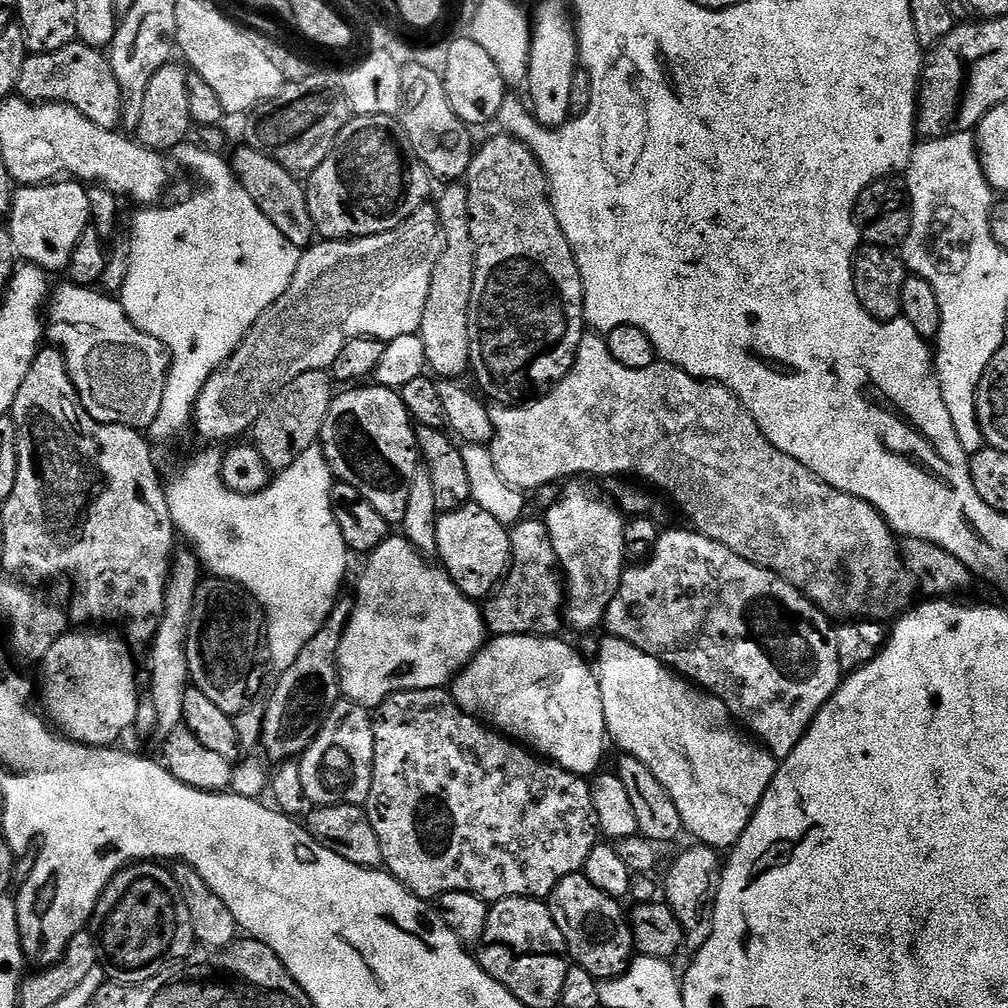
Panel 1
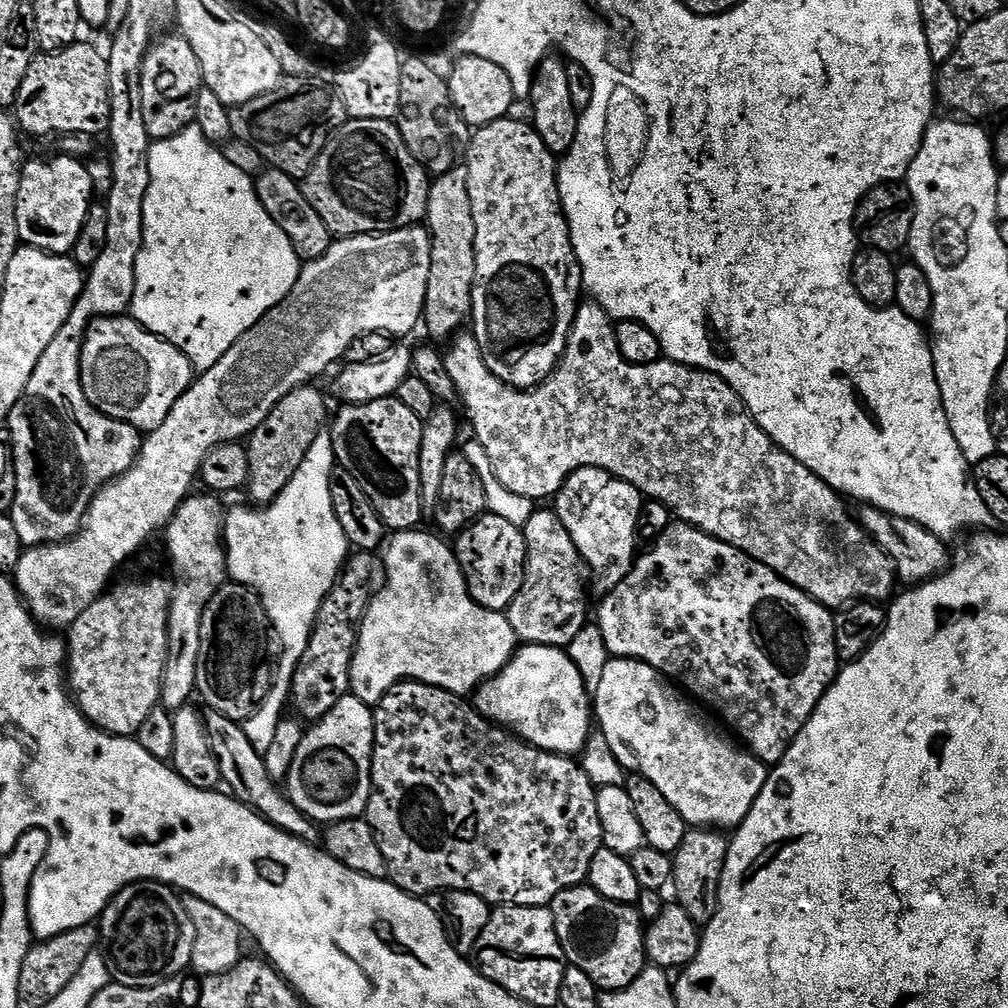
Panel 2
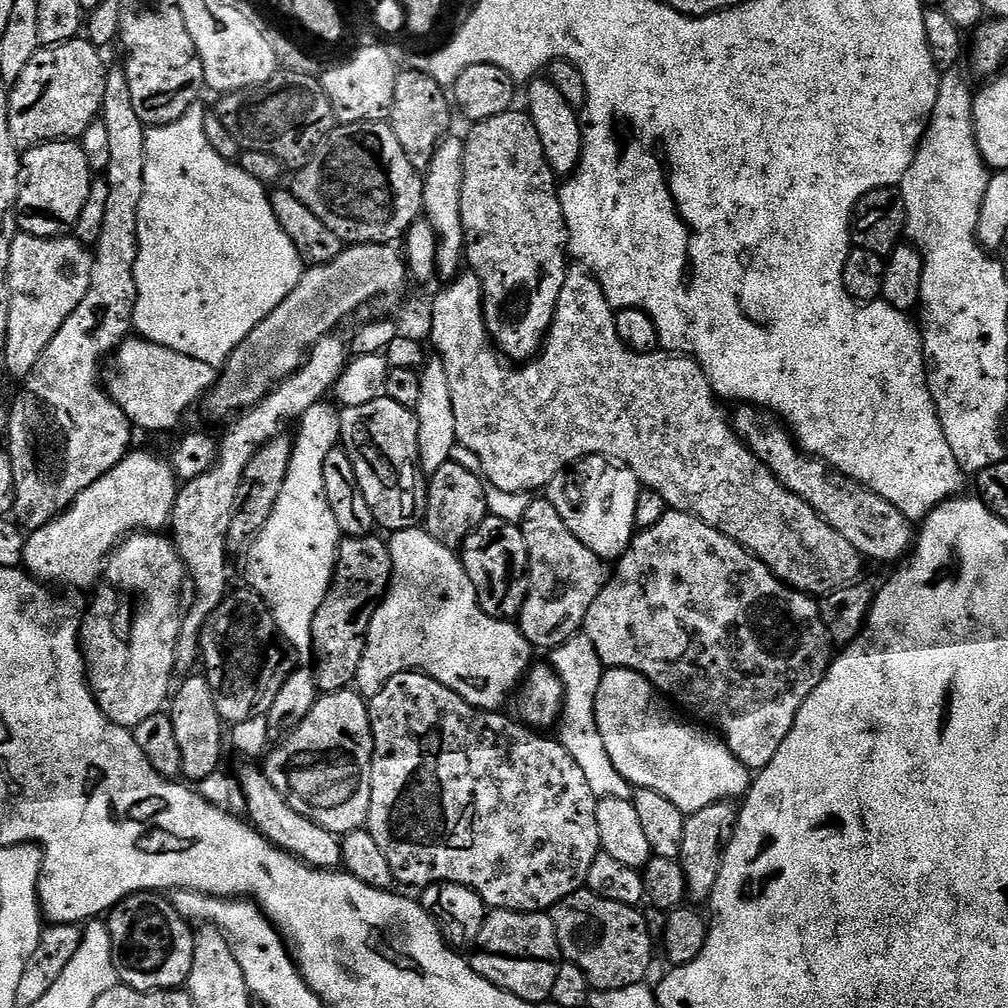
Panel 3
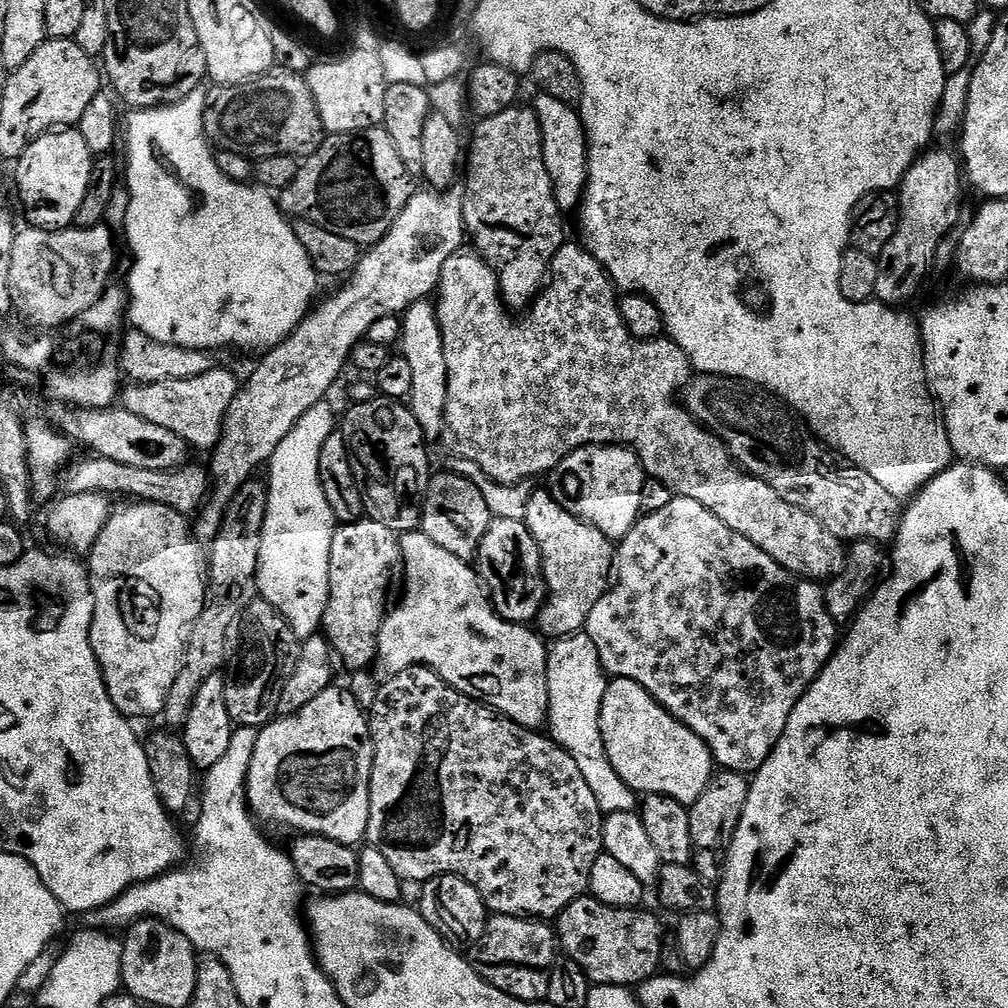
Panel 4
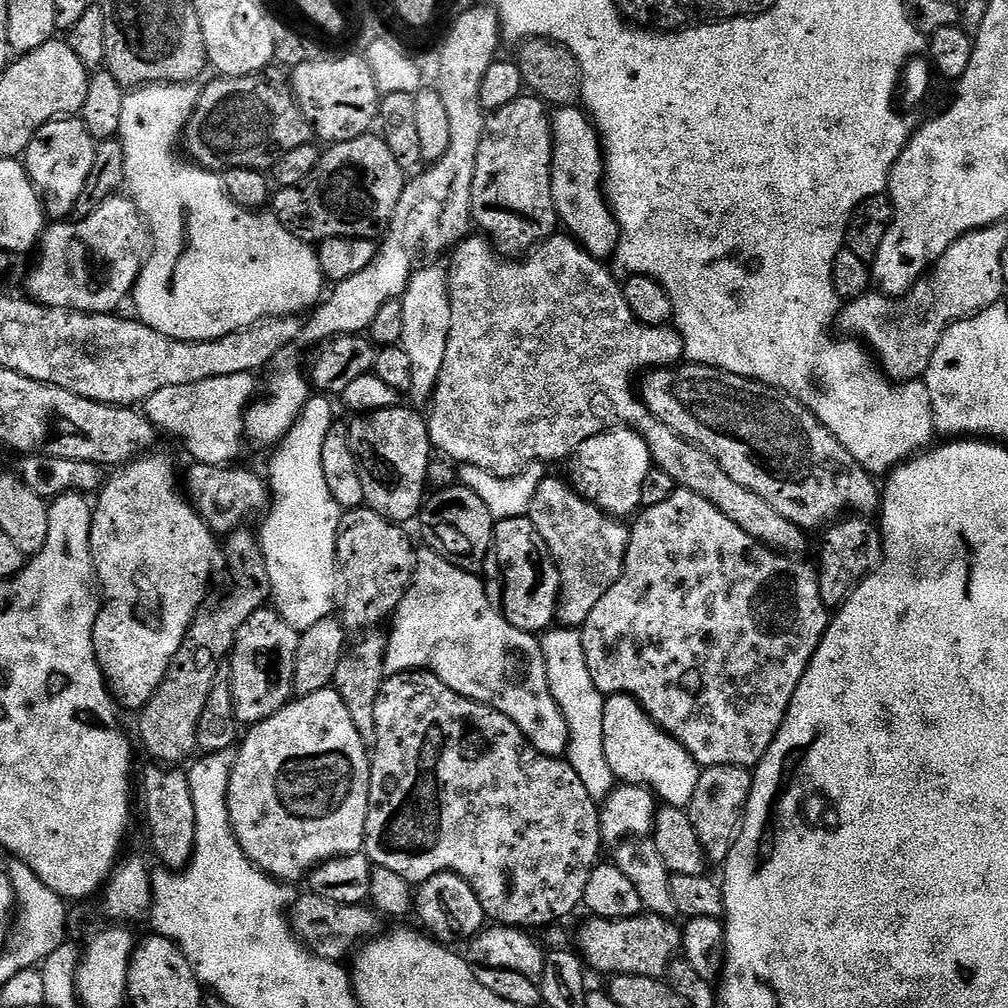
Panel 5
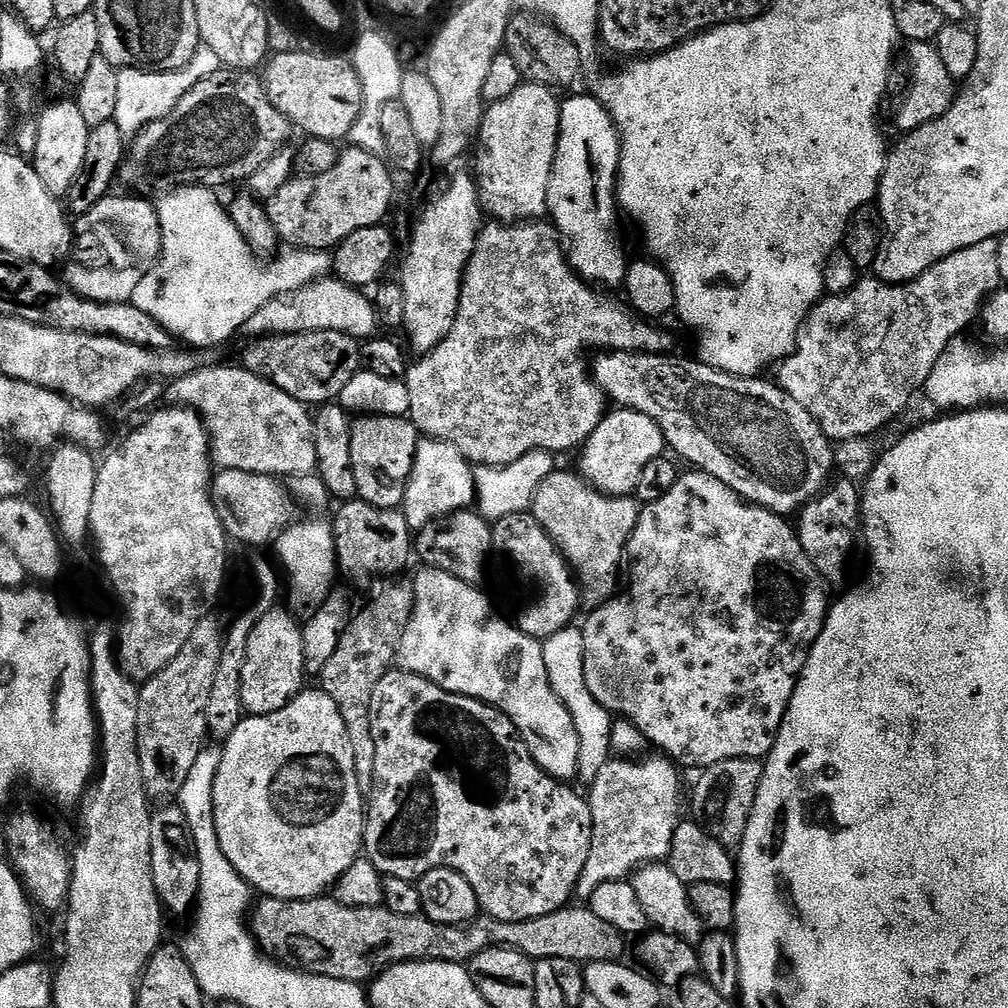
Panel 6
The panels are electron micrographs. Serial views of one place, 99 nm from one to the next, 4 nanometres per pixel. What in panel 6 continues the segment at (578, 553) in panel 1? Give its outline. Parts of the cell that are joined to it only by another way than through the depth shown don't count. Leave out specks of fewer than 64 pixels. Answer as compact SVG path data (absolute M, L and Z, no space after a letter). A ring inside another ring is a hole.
M622 407L612 411L605 415L598 430L594 430L582 445L578 472L593 488L608 496L632 496L642 470L654 458L665 455L664 435L654 421L646 418L646 414Z

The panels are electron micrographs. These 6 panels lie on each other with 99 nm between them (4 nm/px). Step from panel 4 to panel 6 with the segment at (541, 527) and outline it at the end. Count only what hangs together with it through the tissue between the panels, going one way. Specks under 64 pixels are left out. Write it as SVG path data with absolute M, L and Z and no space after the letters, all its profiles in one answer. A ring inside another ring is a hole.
M554 470L548 475L546 482L538 486L538 494L534 498L530 514L544 527L546 534L550 534L550 538L568 561L568 567L574 573L583 603L588 603L588 606L599 606L605 600L611 600L617 591L616 575L620 572L620 563L625 563L628 539L631 538L640 517L641 505L632 496L608 496L593 488L583 476L572 472Z

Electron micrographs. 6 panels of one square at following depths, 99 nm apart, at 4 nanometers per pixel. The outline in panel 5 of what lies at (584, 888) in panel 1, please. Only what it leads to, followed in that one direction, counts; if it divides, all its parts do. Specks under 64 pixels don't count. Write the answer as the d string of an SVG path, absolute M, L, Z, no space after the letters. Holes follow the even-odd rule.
M641 914L625 920L604 920L592 916L580 928L579 955L585 965L596 972L605 972L611 978L634 974L646 978L660 978L667 973L670 962L677 959L682 948L682 932L665 917Z

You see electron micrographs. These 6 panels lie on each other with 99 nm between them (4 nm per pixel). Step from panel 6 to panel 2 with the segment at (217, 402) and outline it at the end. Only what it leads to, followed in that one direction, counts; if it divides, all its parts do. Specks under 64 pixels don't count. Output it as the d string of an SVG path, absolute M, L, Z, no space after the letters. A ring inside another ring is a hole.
M131 315L97 316L84 336L80 355L80 381L90 406L110 418L124 420L141 434L158 430L158 426L166 422L166 414L174 410L174 402L178 402L178 398L186 394L193 379L194 369L190 358L186 358L186 354L182 354L178 346L166 342L161 336L150 334Z

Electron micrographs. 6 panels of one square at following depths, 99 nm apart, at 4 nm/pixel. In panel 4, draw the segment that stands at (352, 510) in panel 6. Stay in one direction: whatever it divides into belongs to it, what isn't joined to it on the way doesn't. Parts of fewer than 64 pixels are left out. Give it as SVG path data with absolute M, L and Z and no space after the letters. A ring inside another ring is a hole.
M365 518L353 524L340 524L337 527L330 547L329 602L322 621L322 635L338 657L339 663L341 660L348 670L367 669L376 659L380 627L389 607L388 587L392 584L392 571L395 568L397 571L399 564L400 536L394 530L390 530L390 526L382 526L382 522Z

